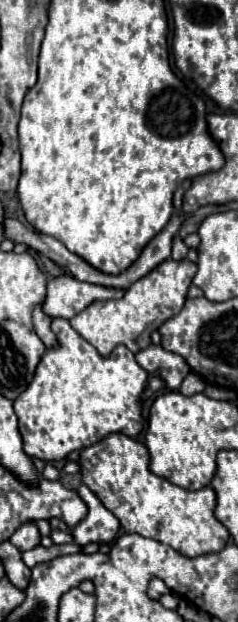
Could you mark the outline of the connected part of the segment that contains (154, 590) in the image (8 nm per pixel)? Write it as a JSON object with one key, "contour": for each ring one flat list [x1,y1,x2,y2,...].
{"contour":[[152,578,150,580,150,586,148,586,148,596,152,598,152,600,158,600,162,594,168,594,170,590,166,588,166,584,160,580,160,578]]}

